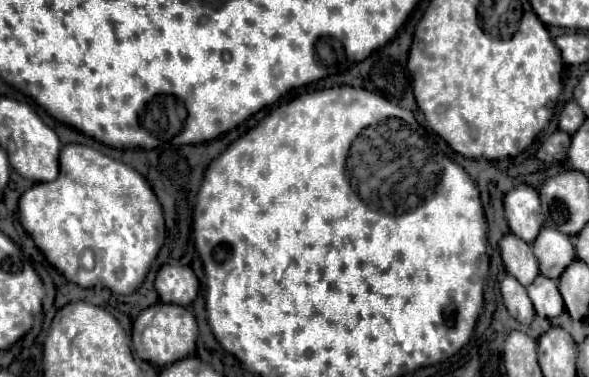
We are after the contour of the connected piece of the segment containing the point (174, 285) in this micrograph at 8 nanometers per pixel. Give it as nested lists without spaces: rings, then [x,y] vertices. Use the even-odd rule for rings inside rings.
[[[163,265],[155,279],[155,289],[163,303],[189,307],[199,293],[199,279],[191,267]]]

